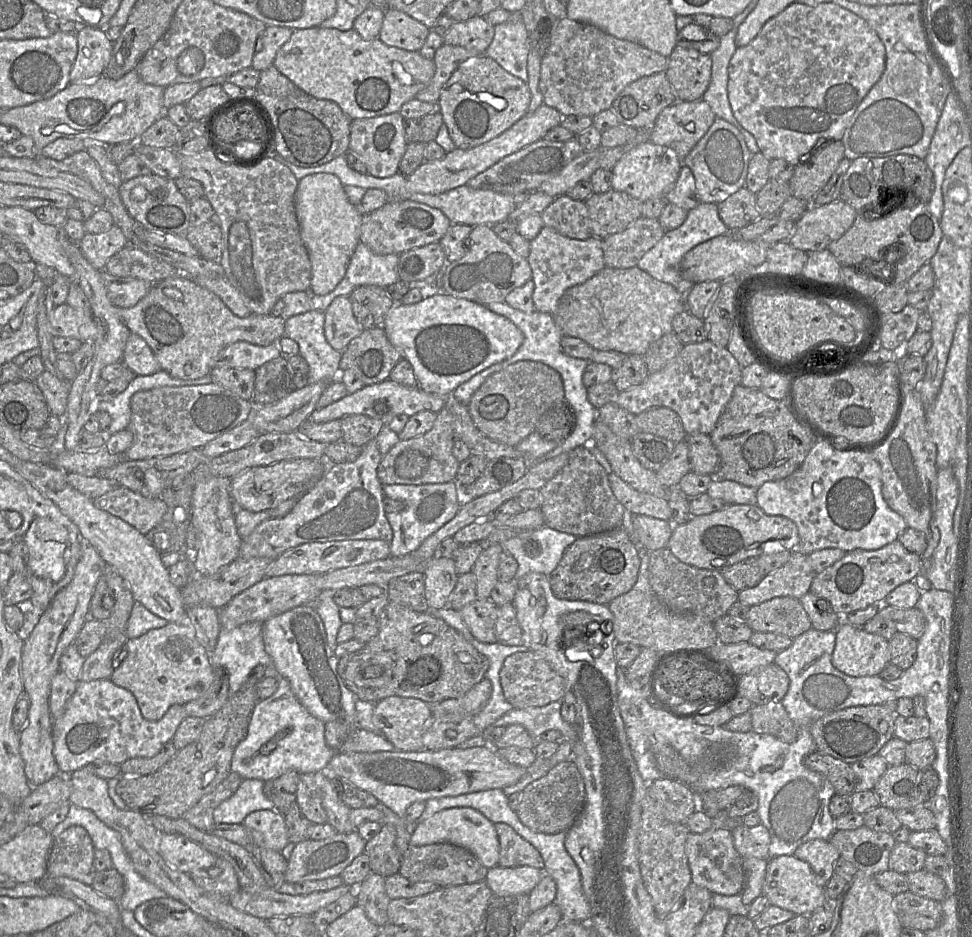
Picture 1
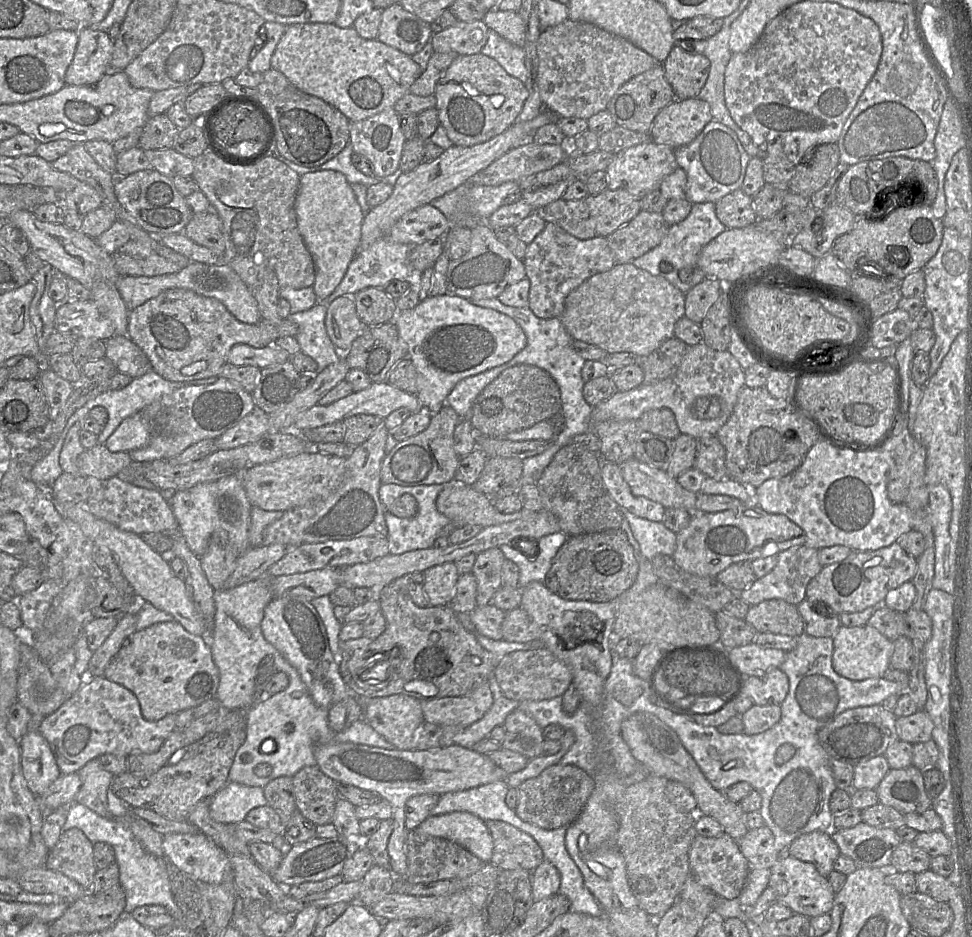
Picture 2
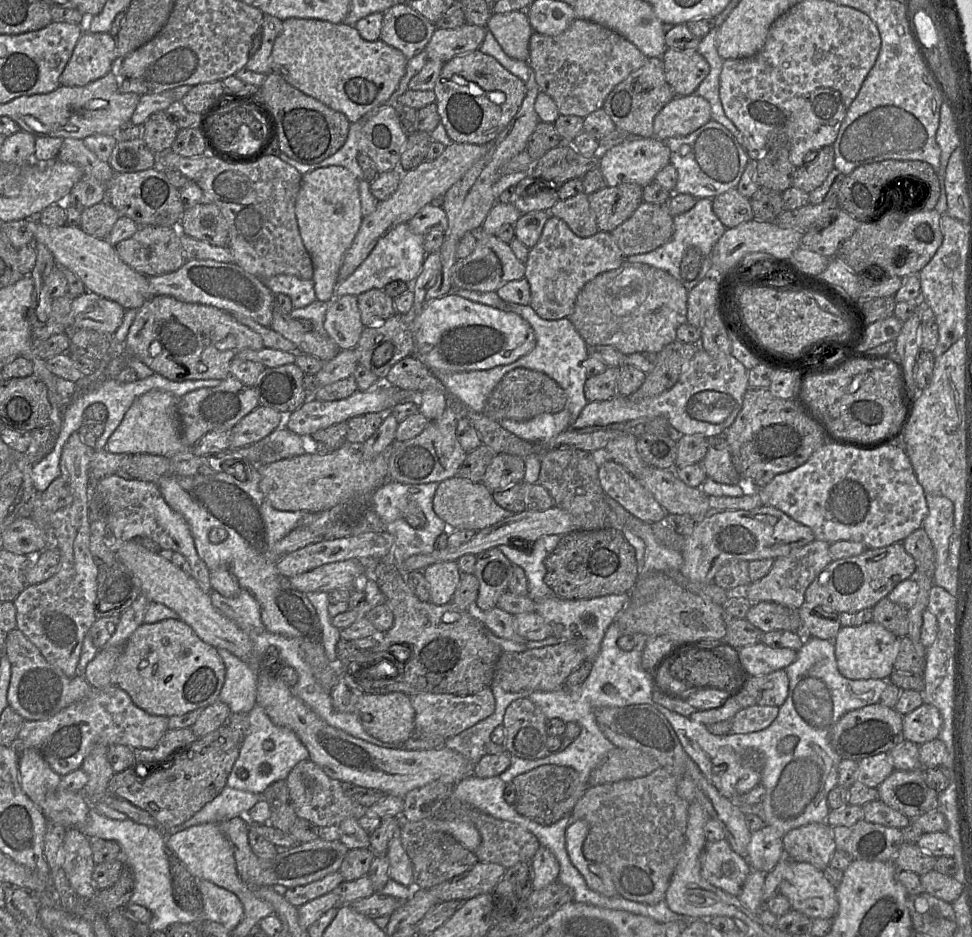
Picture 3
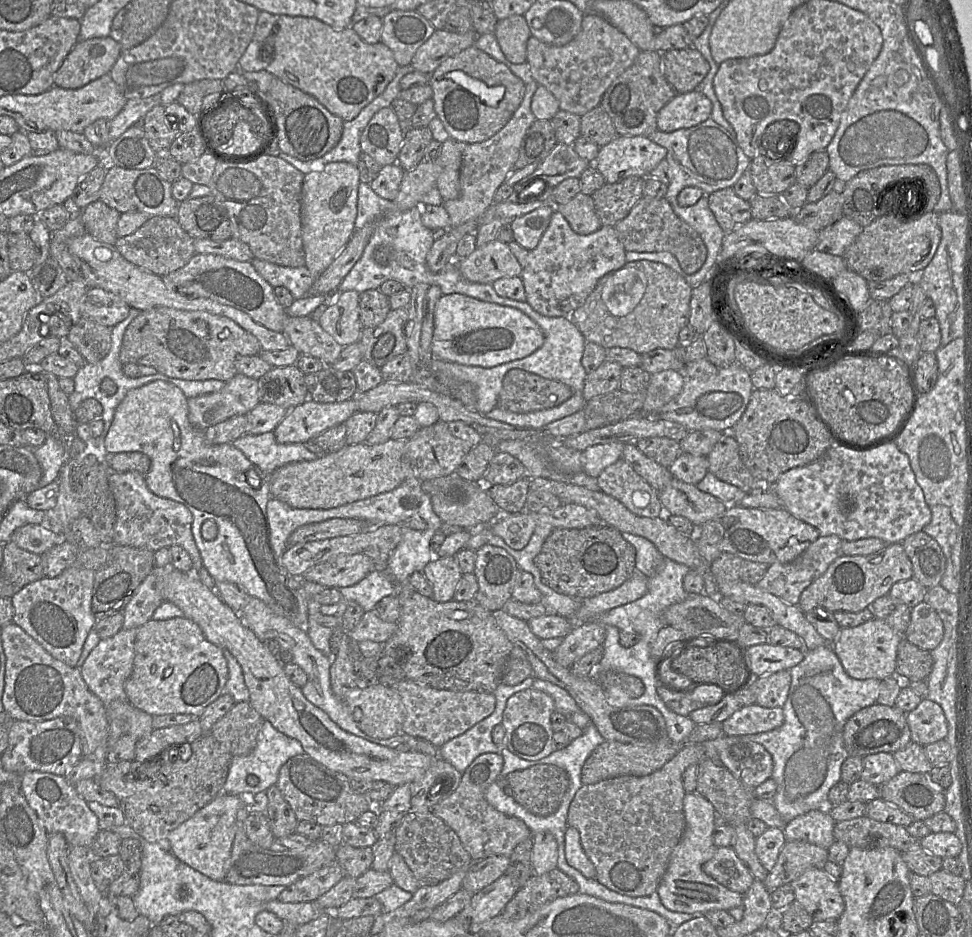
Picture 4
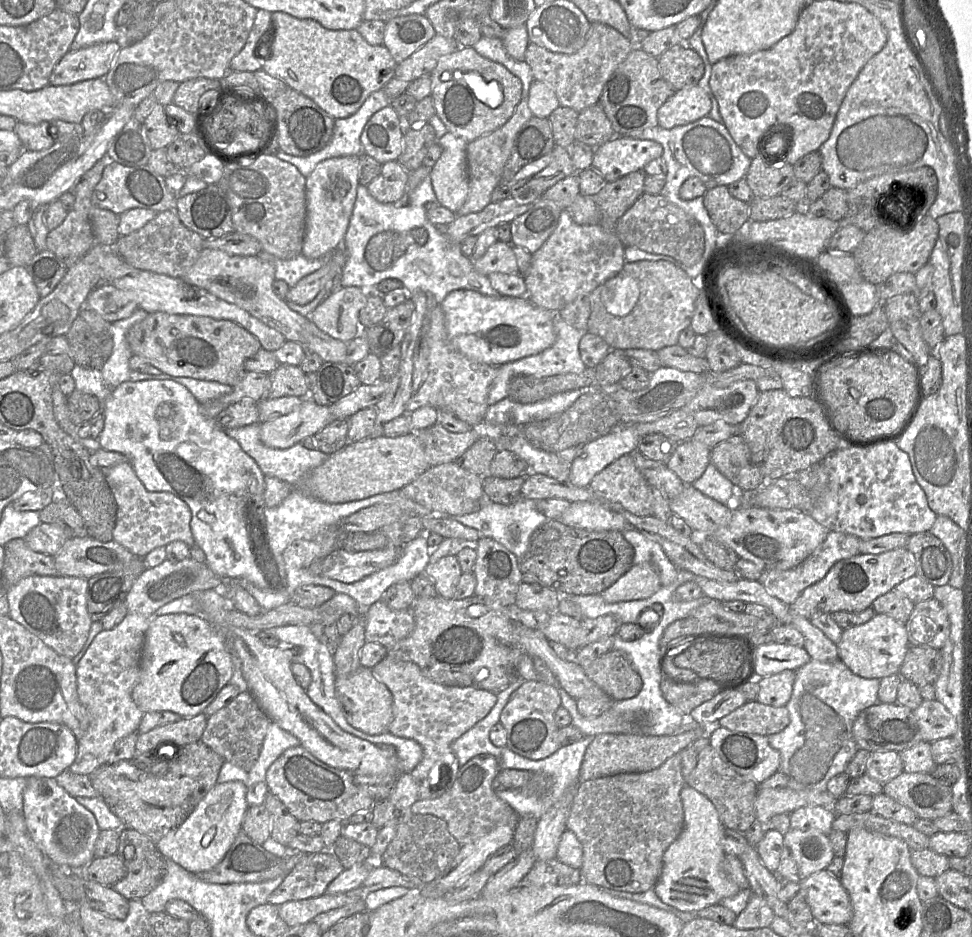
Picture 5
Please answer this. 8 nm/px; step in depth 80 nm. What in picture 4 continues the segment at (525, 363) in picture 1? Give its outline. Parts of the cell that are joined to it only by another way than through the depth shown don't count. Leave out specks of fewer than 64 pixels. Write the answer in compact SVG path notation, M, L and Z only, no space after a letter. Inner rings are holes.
M511 369L502 381L497 407L514 413L528 413L556 407L571 395L572 389L558 380Z

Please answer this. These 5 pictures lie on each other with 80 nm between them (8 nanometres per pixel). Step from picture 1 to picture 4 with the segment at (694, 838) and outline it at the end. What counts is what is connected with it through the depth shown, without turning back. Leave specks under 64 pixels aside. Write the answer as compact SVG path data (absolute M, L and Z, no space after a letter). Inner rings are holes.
M717 847L713 857L703 865L704 872L729 890L745 895L755 880L733 847Z

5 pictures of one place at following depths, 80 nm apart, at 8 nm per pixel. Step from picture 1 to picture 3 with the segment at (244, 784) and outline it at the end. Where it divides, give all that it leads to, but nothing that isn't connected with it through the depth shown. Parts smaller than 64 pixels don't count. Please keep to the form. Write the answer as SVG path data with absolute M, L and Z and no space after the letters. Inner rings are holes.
M225 786L213 800L204 805L199 812L180 825L178 829L205 823L221 823L235 817L246 816L249 809L261 798L262 794Z

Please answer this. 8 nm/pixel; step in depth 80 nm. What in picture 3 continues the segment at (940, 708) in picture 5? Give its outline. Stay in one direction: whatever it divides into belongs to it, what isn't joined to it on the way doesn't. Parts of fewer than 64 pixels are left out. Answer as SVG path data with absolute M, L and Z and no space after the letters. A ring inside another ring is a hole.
M922 703L918 708L903 716L905 740L918 745L937 739L942 726L940 712L933 705Z

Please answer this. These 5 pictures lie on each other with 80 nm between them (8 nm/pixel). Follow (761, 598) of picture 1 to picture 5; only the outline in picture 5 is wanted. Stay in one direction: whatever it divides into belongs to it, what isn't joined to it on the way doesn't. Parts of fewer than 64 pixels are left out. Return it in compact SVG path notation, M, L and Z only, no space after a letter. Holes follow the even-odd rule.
M829 531L824 541L800 564L787 570L763 571L760 582L771 596L790 605L804 589L823 579L836 562L860 554L860 543L861 539L854 535Z

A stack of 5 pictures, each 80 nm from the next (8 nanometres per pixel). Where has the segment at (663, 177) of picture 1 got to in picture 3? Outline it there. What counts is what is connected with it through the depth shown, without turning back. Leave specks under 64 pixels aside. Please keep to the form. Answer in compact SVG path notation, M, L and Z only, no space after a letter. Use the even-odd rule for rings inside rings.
M631 137L599 153L599 169L607 186L631 182L642 187L654 181L656 174L670 163L670 149L655 137Z

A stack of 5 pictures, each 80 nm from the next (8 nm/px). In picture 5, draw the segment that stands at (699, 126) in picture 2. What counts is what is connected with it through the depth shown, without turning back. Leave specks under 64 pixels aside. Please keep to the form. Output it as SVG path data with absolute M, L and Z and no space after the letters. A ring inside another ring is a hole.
M691 85L674 91L658 109L658 125L665 129L689 124L709 114L712 107L708 94L699 86Z

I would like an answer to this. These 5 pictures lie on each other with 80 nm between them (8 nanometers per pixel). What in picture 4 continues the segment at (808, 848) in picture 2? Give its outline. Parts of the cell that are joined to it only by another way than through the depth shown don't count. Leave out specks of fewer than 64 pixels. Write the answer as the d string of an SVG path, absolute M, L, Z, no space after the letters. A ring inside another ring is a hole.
M827 808L811 810L787 822L783 831L787 841L804 841L828 850L836 841L835 823Z

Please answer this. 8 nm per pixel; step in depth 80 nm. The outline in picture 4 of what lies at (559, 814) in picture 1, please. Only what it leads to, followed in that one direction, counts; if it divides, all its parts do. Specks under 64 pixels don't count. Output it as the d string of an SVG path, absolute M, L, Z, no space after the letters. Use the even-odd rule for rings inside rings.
M552 764L511 772L506 780L512 788L515 801L538 816L554 813L570 784L567 771Z

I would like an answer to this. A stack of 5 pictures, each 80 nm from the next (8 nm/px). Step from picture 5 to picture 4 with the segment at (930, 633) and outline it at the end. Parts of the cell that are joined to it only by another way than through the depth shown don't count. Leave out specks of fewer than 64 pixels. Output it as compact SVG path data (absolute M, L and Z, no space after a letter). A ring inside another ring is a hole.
M922 601L911 609L904 638L923 650L938 646L943 638L943 622L930 604Z

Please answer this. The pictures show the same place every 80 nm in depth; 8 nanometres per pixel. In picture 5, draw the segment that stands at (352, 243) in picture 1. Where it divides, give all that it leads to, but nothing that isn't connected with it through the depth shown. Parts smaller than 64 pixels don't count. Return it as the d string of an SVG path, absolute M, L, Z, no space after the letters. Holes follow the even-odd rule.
M359 156L326 159L306 177L306 222L302 254L316 259L340 249L349 225L359 185Z

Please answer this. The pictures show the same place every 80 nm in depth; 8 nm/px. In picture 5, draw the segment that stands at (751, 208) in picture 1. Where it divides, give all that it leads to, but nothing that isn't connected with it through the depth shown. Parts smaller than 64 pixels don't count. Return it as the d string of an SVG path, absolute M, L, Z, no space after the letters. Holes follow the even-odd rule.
M728 186L707 189L703 195L703 202L721 237L734 235L750 220L750 203L732 196Z

